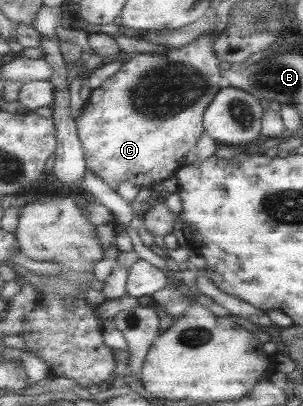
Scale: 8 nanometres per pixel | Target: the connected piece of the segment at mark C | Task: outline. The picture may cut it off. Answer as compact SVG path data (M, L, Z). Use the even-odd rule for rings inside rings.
M215 34L201 35L189 45L167 48L163 56L157 53L133 54L113 77L107 79L99 89L91 91L76 119L77 135L89 172L100 177L114 190L121 183L133 183L144 188L170 179L186 164L187 153L204 133L203 113L224 85L219 59L213 51L215 37Z

